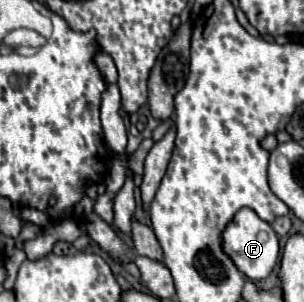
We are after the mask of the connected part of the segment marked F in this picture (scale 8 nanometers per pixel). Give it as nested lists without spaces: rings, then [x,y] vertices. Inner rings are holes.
[[[241,208],[233,216],[233,220],[225,226],[225,230],[221,234],[221,242],[223,242],[223,252],[233,260],[237,270],[243,272],[249,280],[267,278],[271,274],[271,270],[275,268],[275,264],[277,264],[277,258],[279,258],[277,234],[273,232],[273,228],[267,222],[263,222],[249,208]]]

